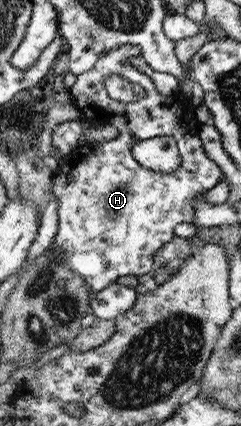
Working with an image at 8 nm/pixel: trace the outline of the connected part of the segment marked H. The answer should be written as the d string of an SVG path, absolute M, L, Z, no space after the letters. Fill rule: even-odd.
M131 44L122 45L120 48L112 50L112 52L106 54L104 58L100 58L100 61L95 65L95 68L90 69L90 71L82 73L80 76L78 76L74 86L69 91L72 103L74 106L76 106L80 113L84 115L85 121L96 121L98 125L112 125L118 128L118 131L120 131L118 139L114 138L104 142L90 142L87 143L83 148L73 150L70 155L68 155L67 159L59 164L57 169L54 171L54 179L52 179L51 194L54 194L55 199L57 199L56 211L59 227L58 231L53 237L53 243L55 243L53 245L53 249L55 249L53 255L57 257L57 261L61 261L63 265L68 265L69 269L72 269L78 277L82 277L84 281L87 281L87 284L89 285L89 293L91 293L89 305L91 305L92 298L94 298L99 291L103 291L104 288L108 288L109 285L116 283L117 279L126 277L126 275L146 275L146 273L150 271L152 263L154 263L154 255L156 255L158 249L160 249L166 242L169 242L174 237L174 226L178 225L178 223L193 223L194 212L193 207L191 206L193 197L202 195L204 192L208 192L208 190L214 188L214 186L216 186L218 183L225 180L223 170L218 163L212 161L211 158L207 156L201 139L199 138L198 133L202 125L196 120L195 117L195 110L197 109L198 105L193 104L191 95L182 92L175 94L174 96L162 96L157 91L152 79L150 79L148 75L144 75L144 73L138 72L136 68L132 68L132 66L130 66L130 57L138 57L138 55L141 53L142 50L138 46ZM108 74L118 74L118 76L124 78L124 80L135 82L143 87L143 89L146 91L146 95L141 101L133 103L116 102L114 99L110 99L108 91L105 89L104 85L104 76ZM160 136L173 137L176 140L177 148L179 149L179 154L182 158L180 167L178 167L178 169L172 173L160 173L159 171L152 171L147 167L142 167L132 155L132 149L136 143L139 141L144 141L145 139Z

